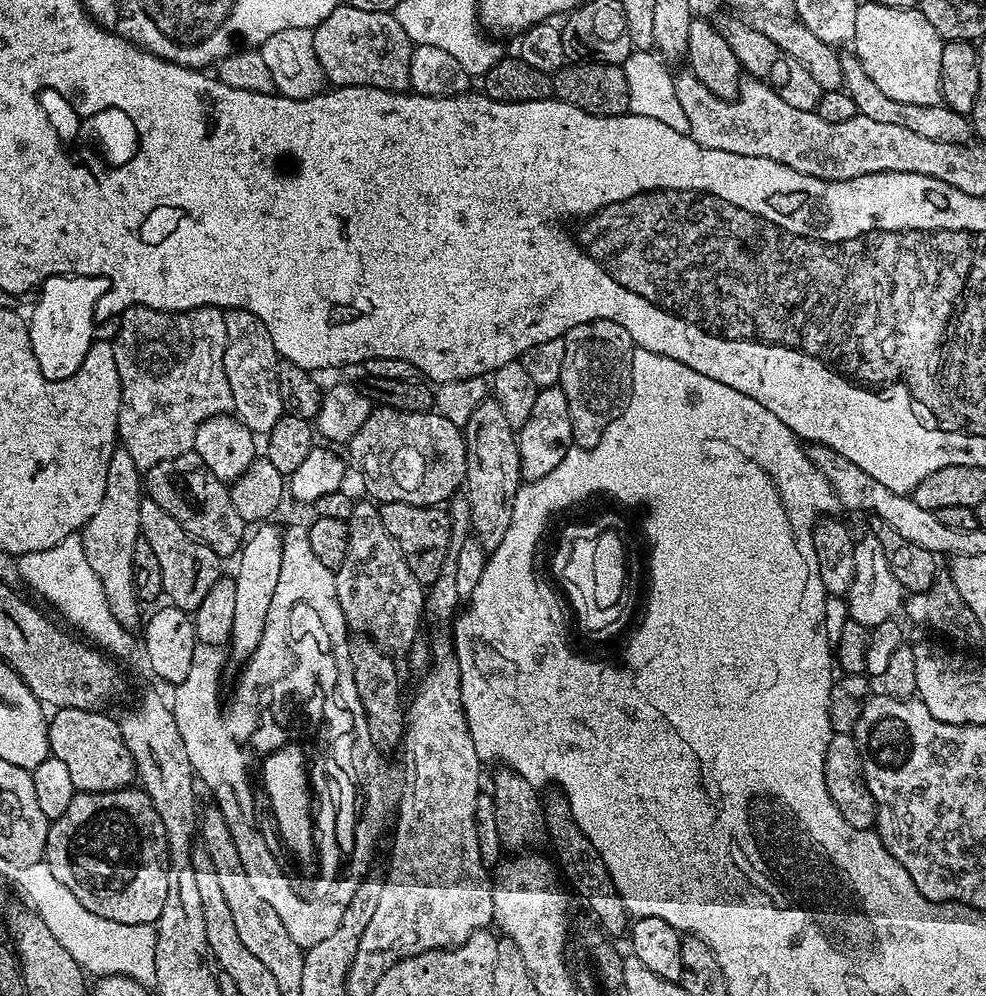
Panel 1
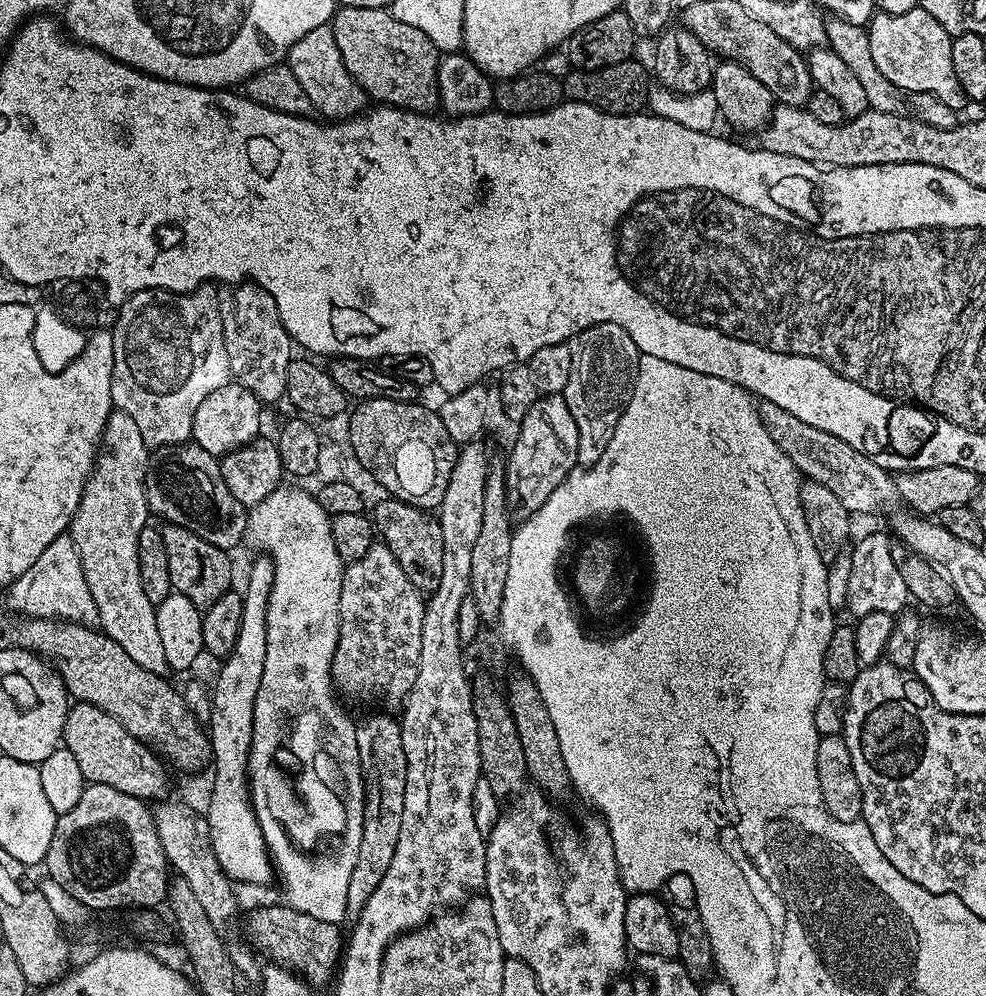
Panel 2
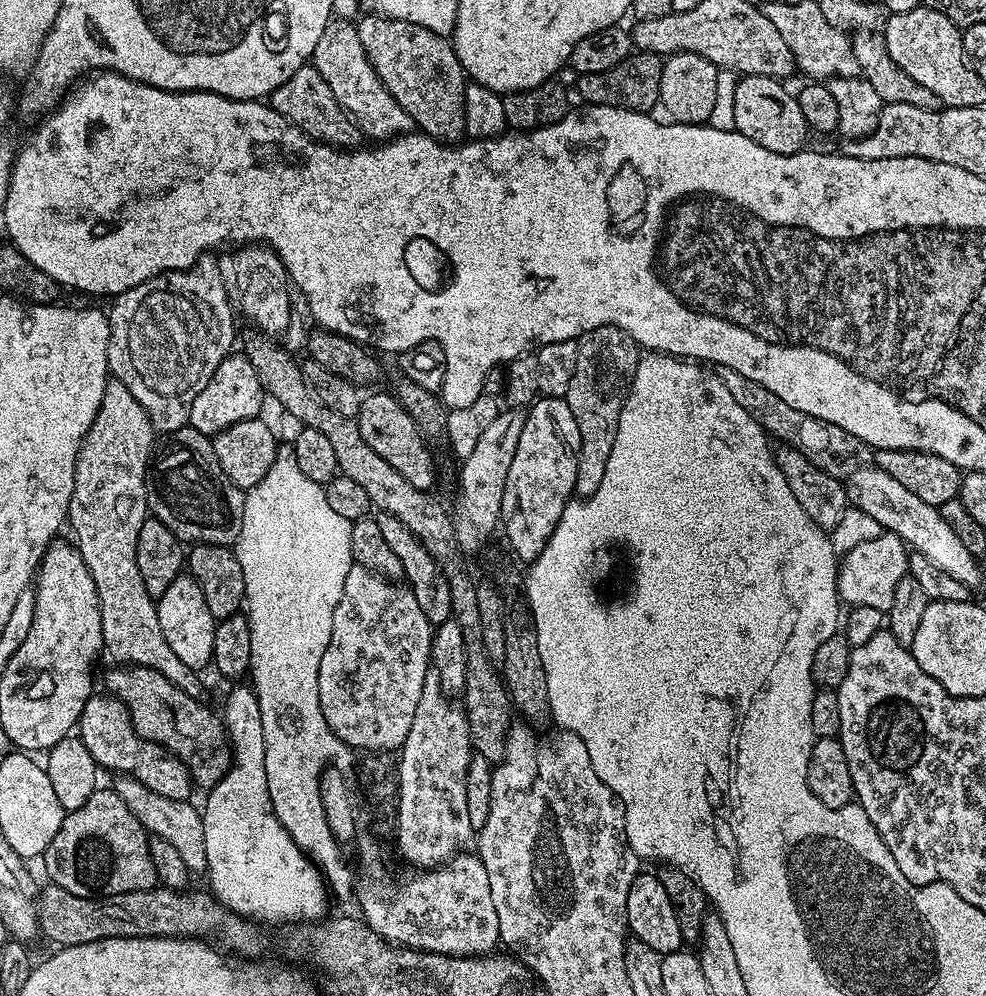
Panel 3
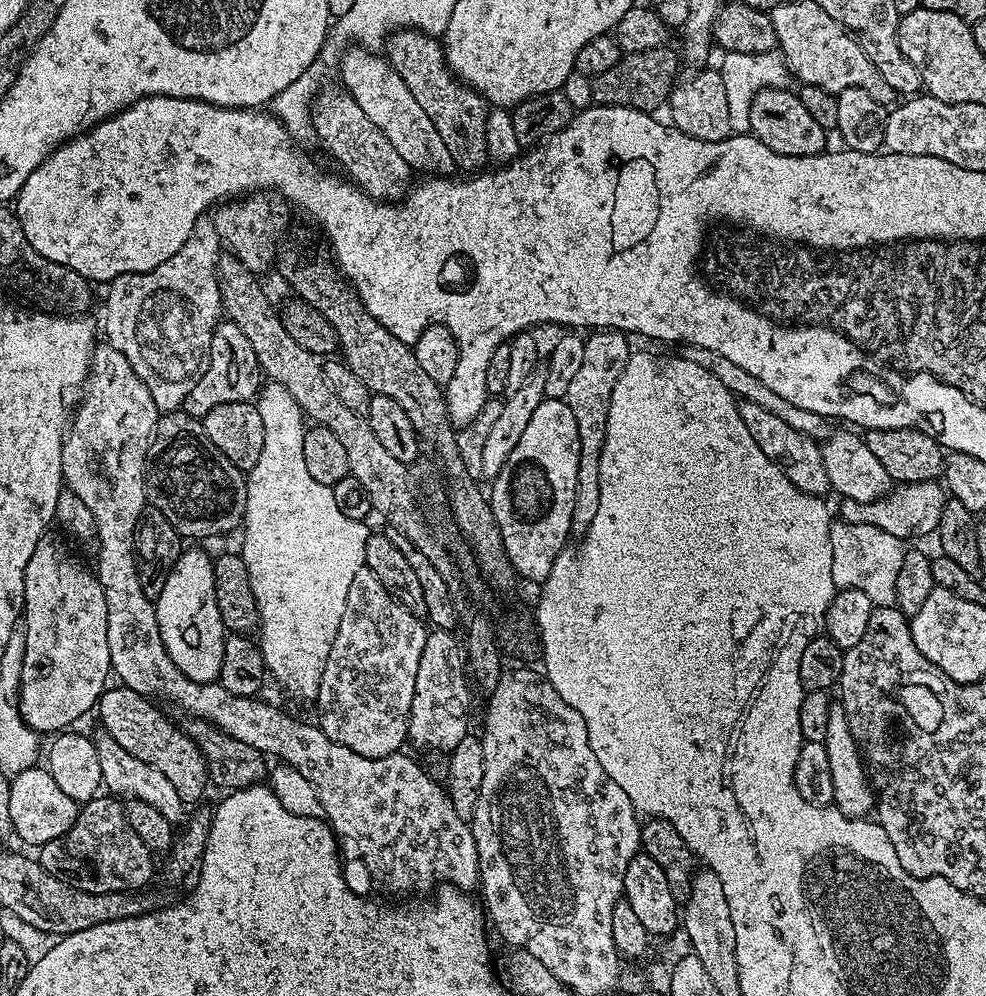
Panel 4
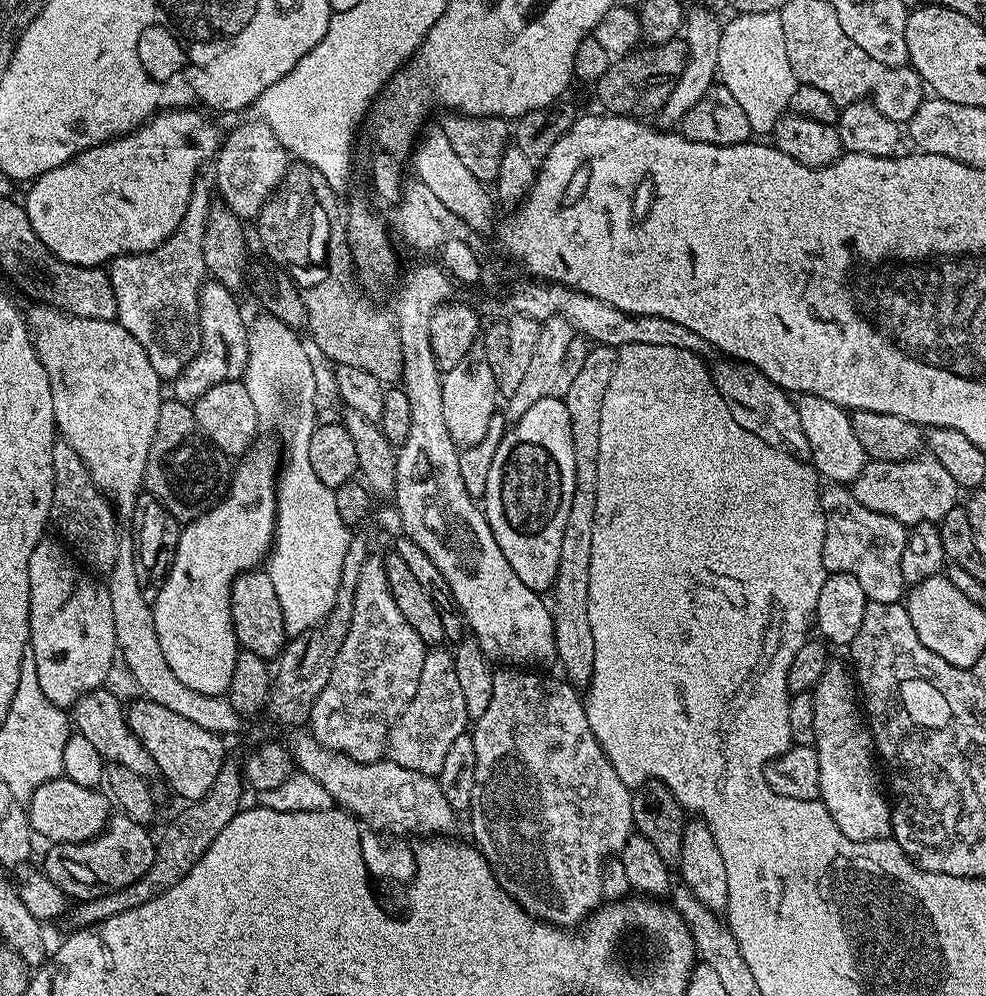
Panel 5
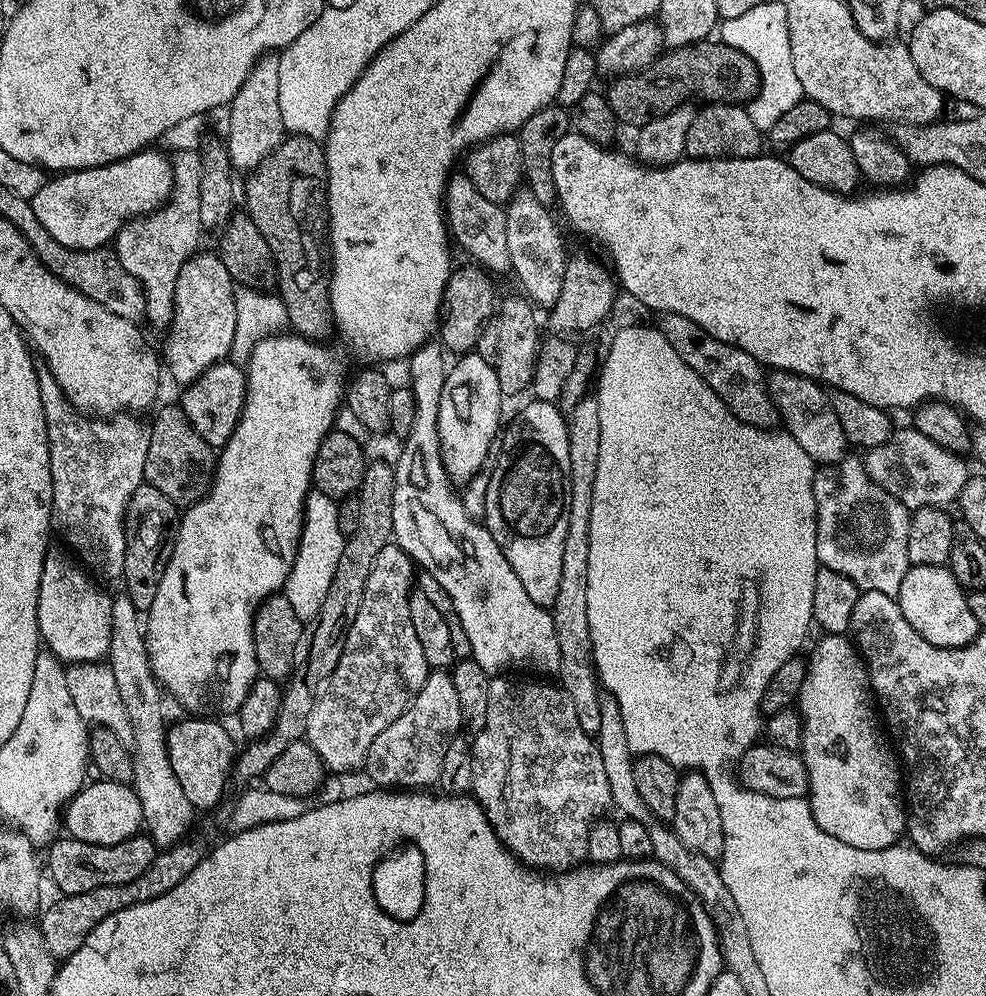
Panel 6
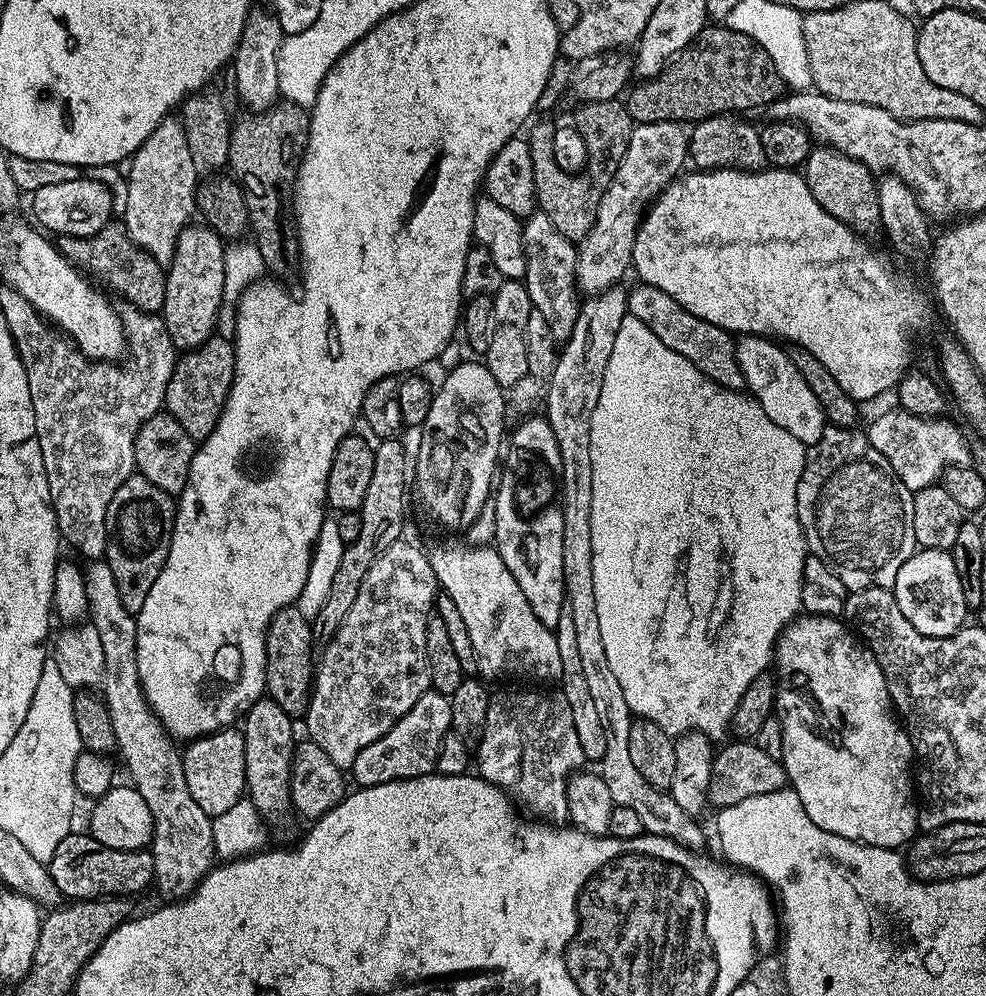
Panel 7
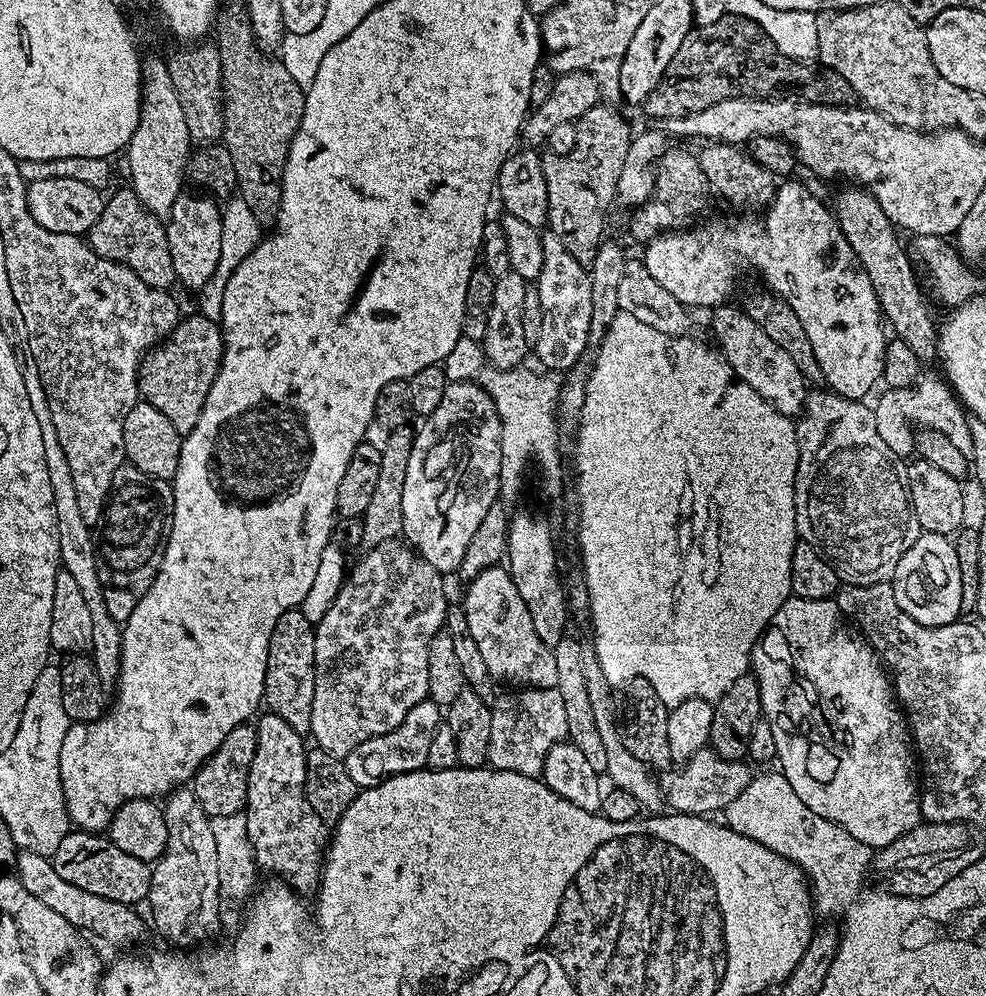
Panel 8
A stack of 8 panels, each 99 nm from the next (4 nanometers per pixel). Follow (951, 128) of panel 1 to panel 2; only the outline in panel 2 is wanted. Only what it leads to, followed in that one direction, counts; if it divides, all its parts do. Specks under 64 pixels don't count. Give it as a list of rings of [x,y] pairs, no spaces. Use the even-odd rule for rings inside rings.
[[[832,14],[824,22],[824,39],[827,47],[832,48],[834,54],[838,54],[838,58],[842,58],[846,66],[850,66],[850,71],[858,77],[858,82],[862,82],[862,87],[866,89],[866,102],[871,111],[909,116],[939,128],[953,128],[958,123],[957,109],[946,106],[946,102],[934,98],[934,94],[911,92],[902,90],[902,86],[894,86],[894,82],[890,82],[890,78],[886,78],[886,74],[882,74],[882,70],[874,66],[874,58],[870,55],[867,27],[852,24],[841,16]]]

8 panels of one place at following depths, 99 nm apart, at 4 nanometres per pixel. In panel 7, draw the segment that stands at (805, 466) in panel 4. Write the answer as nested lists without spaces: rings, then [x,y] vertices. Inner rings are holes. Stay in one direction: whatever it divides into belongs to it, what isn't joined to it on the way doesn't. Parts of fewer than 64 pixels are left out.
[[[640,282],[637,285],[636,289],[628,292],[630,315],[638,318],[638,322],[650,326],[650,330],[654,330],[654,334],[658,334],[658,338],[662,338],[662,342],[666,342],[666,346],[670,346],[670,350],[674,350],[678,354],[682,354],[682,358],[694,362],[694,366],[698,366],[698,370],[702,370],[702,374],[706,374],[706,378],[710,378],[716,384],[721,384],[723,388],[729,390],[744,388],[733,333],[690,314],[690,310],[686,310],[686,306],[674,302],[674,298],[670,298],[670,294],[650,286],[647,282]]]

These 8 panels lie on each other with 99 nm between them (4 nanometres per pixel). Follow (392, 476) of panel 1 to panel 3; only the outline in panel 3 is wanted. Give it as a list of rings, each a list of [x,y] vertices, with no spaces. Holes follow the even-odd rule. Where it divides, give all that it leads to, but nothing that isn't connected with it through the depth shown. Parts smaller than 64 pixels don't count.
[[[376,392],[373,396],[365,395],[360,402],[360,412],[355,416],[356,425],[366,441],[366,446],[379,454],[385,462],[390,462],[406,482],[415,488],[431,489],[436,480],[436,460],[428,449],[429,441],[410,418],[410,414],[398,403],[395,395]]]

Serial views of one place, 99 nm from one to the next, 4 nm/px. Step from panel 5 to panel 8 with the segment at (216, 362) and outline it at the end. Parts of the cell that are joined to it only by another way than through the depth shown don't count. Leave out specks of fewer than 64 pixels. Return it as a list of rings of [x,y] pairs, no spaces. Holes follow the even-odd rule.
[[[181,194],[166,217],[168,241],[170,242],[170,258],[174,258],[174,274],[177,281],[188,288],[199,290],[210,282],[210,274],[218,267],[218,258],[222,255],[222,208],[211,195],[188,196]]]

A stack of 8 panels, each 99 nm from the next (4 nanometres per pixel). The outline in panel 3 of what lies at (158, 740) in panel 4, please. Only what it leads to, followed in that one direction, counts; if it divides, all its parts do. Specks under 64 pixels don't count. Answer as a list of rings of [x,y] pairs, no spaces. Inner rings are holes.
[[[94,694],[88,699],[78,725],[78,737],[93,756],[94,762],[101,769],[113,768],[113,773],[132,776],[154,790],[154,794],[162,794],[162,798],[191,801],[194,785],[188,767],[161,744],[143,740],[134,730],[126,706],[115,694],[103,695]]]

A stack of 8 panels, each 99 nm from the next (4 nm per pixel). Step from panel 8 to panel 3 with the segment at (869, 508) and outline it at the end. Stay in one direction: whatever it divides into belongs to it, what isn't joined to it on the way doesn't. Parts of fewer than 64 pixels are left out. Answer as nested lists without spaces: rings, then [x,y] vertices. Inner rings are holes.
[[[883,531],[880,537],[859,543],[838,564],[836,590],[841,601],[848,606],[874,606],[874,610],[889,612],[898,582],[908,575],[909,555],[908,545],[893,532]]]

